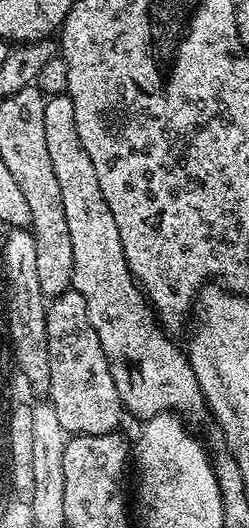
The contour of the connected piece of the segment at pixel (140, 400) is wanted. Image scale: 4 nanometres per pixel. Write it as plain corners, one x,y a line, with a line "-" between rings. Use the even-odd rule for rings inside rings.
67,94
47,97
42,119
46,128
46,151
50,153
50,166
54,166
54,178
58,178
58,190
62,192
62,210
66,210
66,223
70,226
70,247
74,250
72,288
86,298
86,314
90,314
90,326
98,330
98,342
102,342
114,386
118,386
121,405
139,418
160,416
164,412
175,413
177,410
181,413
205,411
206,401
198,386
198,378
188,364
187,355
162,327
147,296
128,268
122,250
122,238
118,238
118,226
114,226
114,214
110,214
110,206
106,206
102,198
102,186
98,186
94,162
90,162
90,154
86,154
82,138
78,138
74,102

